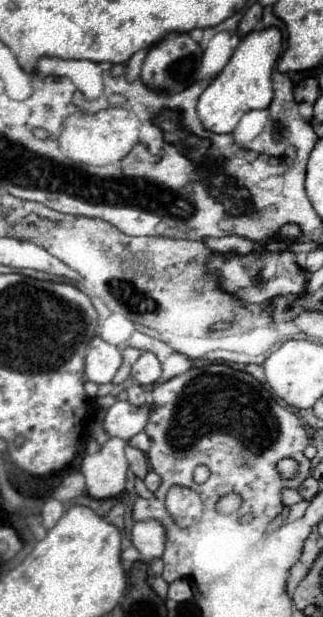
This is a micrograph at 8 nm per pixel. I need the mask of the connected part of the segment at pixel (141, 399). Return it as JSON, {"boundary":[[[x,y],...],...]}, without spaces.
{"boundary":[[[132,385],[130,389],[128,389],[128,401],[132,403],[132,405],[136,405],[136,407],[142,407],[142,405],[146,405],[146,391],[140,387],[140,385]]]}

